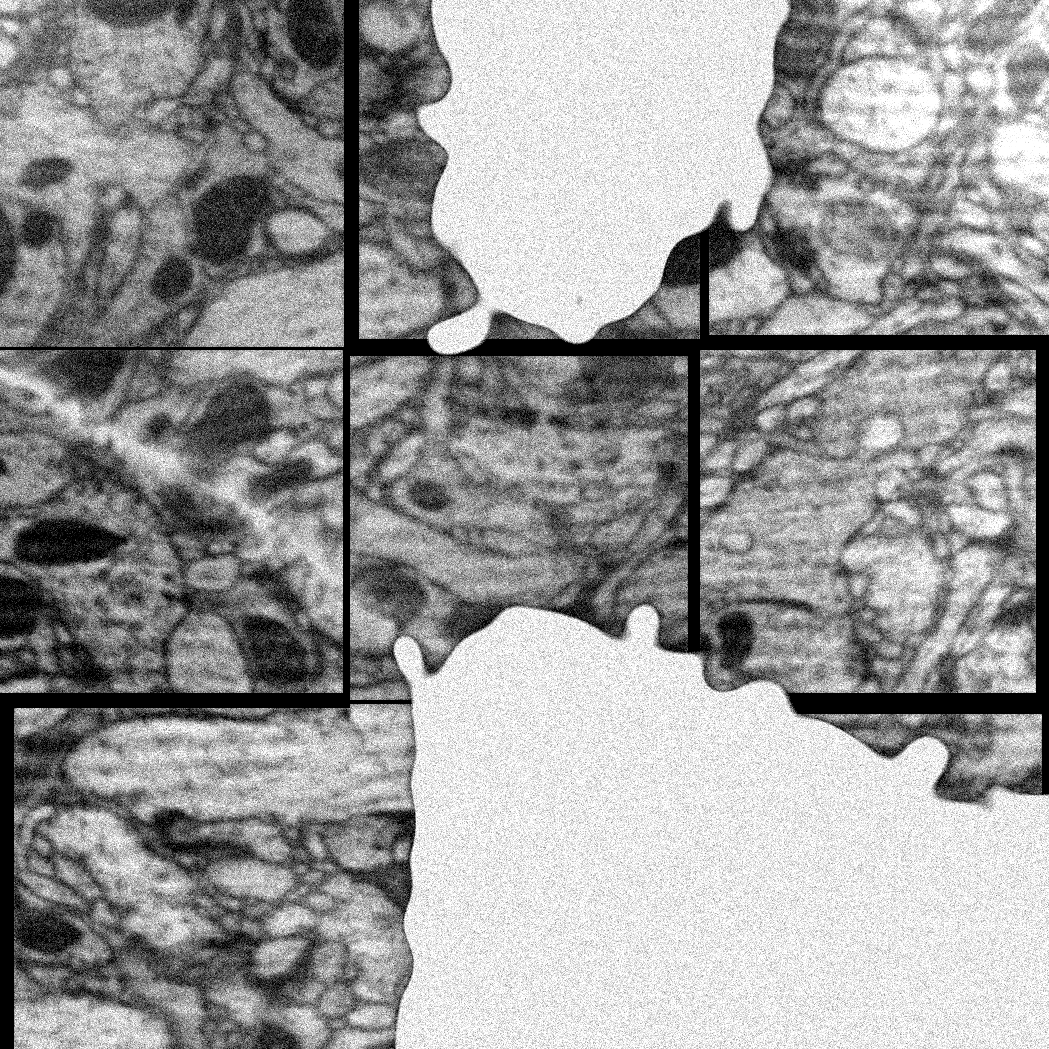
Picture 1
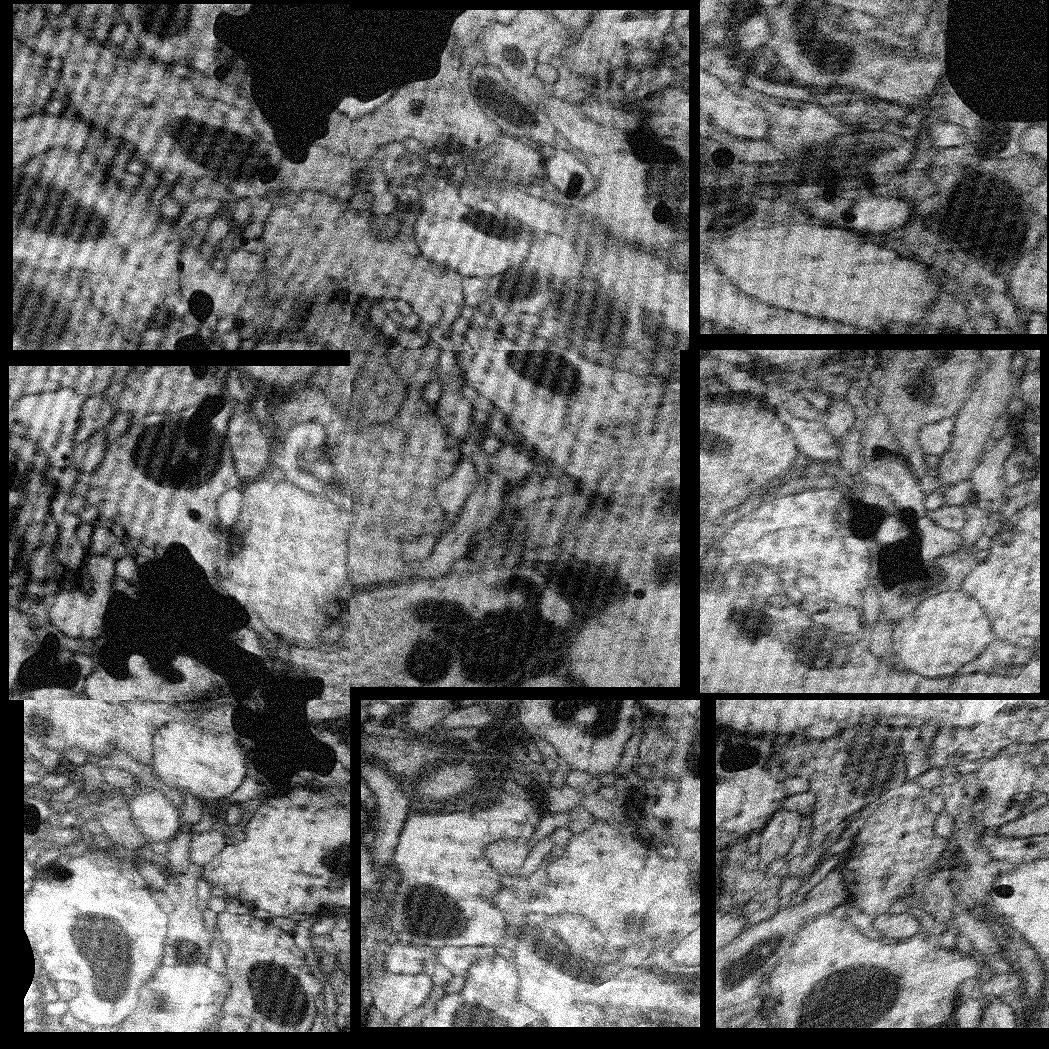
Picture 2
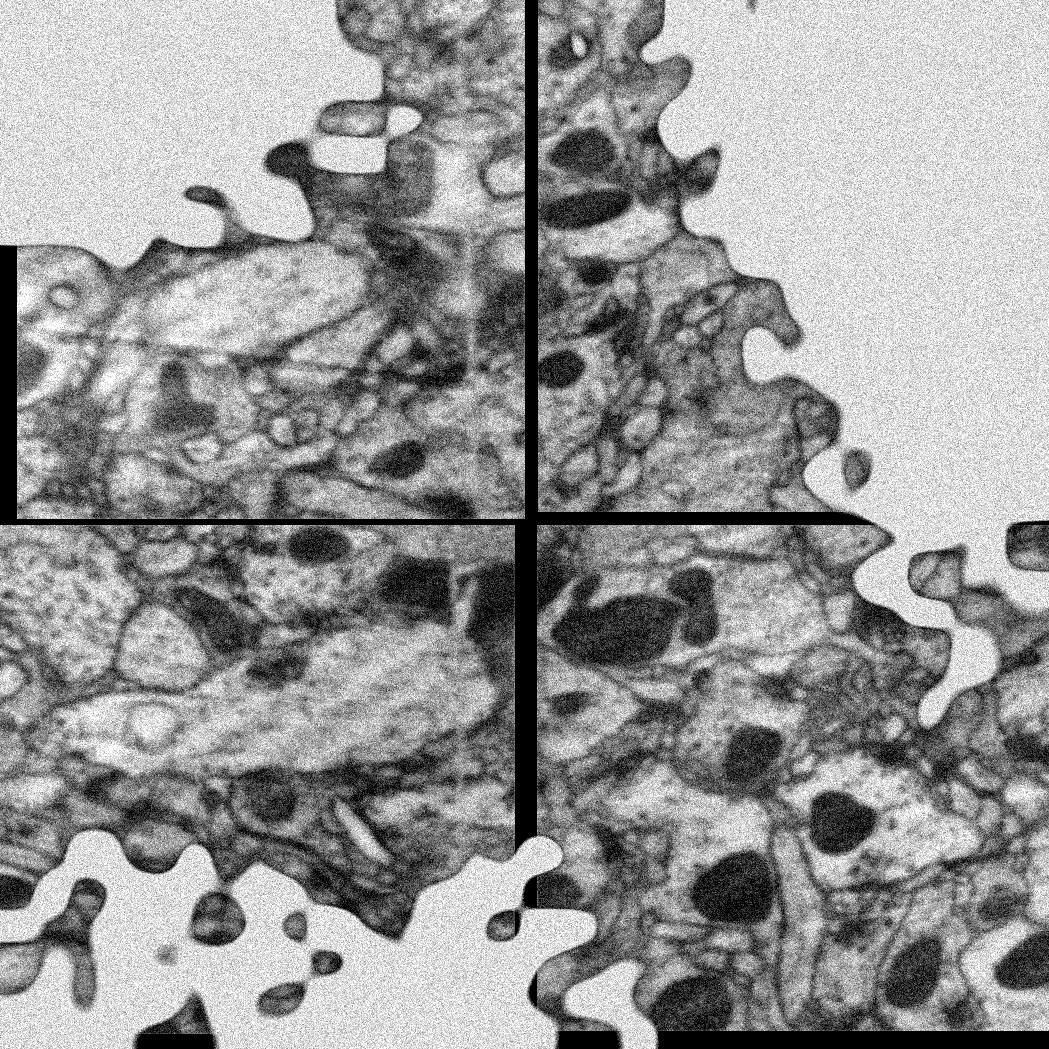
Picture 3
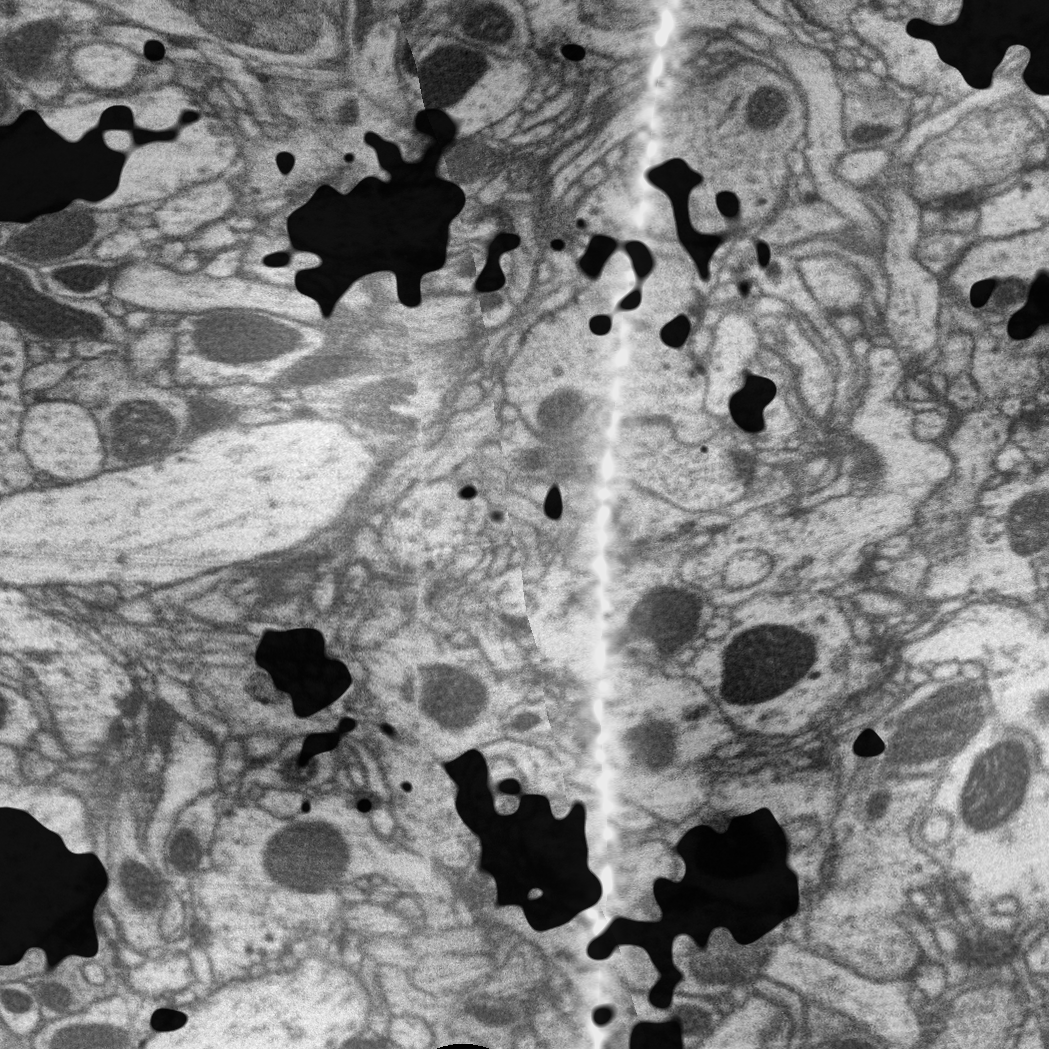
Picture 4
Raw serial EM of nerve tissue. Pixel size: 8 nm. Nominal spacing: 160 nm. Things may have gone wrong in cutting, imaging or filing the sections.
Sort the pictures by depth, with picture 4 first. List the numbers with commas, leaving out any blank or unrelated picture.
4, 1, 3, 2

